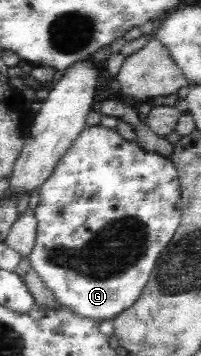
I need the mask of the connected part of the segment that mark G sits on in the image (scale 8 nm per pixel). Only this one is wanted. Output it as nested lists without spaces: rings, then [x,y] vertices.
[[[99,124],[97,126],[87,126],[79,134],[79,137],[71,144],[71,148],[59,160],[54,174],[41,185],[39,202],[35,209],[36,240],[33,250],[28,256],[32,269],[41,277],[44,285],[51,290],[62,306],[68,308],[76,316],[91,318],[98,325],[103,320],[113,321],[117,314],[121,314],[123,310],[127,310],[137,302],[137,298],[141,296],[147,281],[151,278],[151,272],[159,254],[173,239],[183,216],[182,186],[178,178],[178,171],[171,159],[155,152],[144,151],[136,141],[131,142],[131,140],[125,140],[123,136],[120,136],[116,128],[106,128]]]

